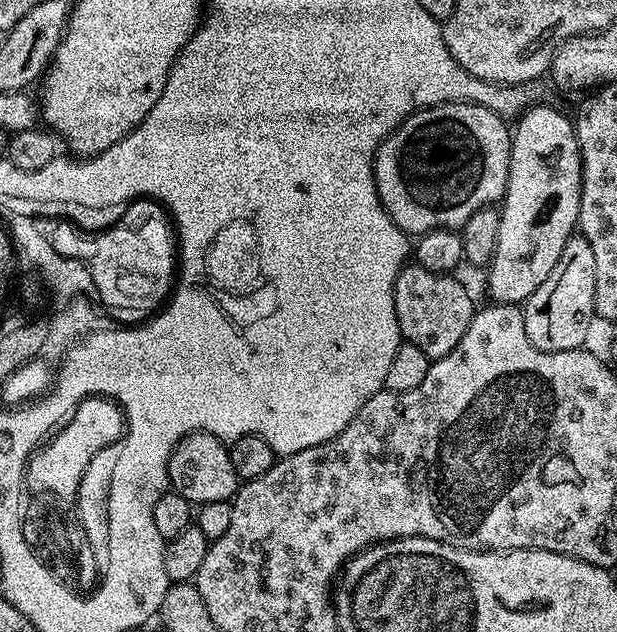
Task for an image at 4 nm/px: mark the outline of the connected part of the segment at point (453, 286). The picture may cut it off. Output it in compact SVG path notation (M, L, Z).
M417 265L403 267L396 277L394 308L400 333L405 342L416 345L416 349L424 349L432 361L452 353L452 349L460 345L460 337L464 337L476 310L469 289L454 278L458 277L450 273L432 273Z

